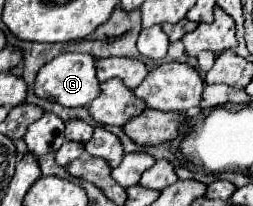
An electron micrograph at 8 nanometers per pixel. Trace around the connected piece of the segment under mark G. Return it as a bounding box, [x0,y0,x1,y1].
[34,53,100,107]

